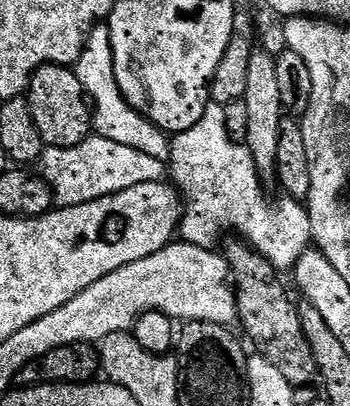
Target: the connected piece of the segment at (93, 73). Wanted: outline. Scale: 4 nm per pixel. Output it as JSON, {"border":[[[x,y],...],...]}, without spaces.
{"border":[[[98,25],[86,41],[80,59],[74,65],[78,81],[82,81],[84,94],[90,100],[92,125],[95,133],[83,139],[78,145],[69,147],[45,147],[38,160],[39,170],[50,185],[52,198],[61,207],[73,207],[101,199],[107,195],[118,193],[122,189],[130,189],[134,185],[158,183],[165,178],[164,162],[170,158],[171,182],[180,191],[185,211],[178,228],[179,238],[199,248],[213,250],[223,231],[236,231],[241,240],[254,248],[260,255],[270,261],[277,272],[293,270],[302,253],[308,251],[313,244],[312,226],[305,206],[295,199],[280,195],[278,199],[268,200],[262,187],[262,173],[254,165],[253,154],[247,144],[239,144],[229,137],[224,117],[224,105],[209,102],[203,111],[202,120],[190,129],[177,132],[168,144],[169,136],[153,125],[145,115],[140,115],[122,97],[114,73],[114,49],[110,45],[110,33],[107,26]]]}

